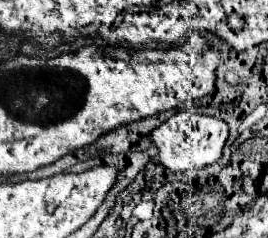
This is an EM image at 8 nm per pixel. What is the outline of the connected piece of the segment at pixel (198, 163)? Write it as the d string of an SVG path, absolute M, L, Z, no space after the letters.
M179 111L153 130L150 137L157 149L157 154L152 159L164 165L167 171L181 173L191 169L203 169L205 165L213 165L215 161L219 161L229 131L227 123L217 117L207 117L195 111Z

